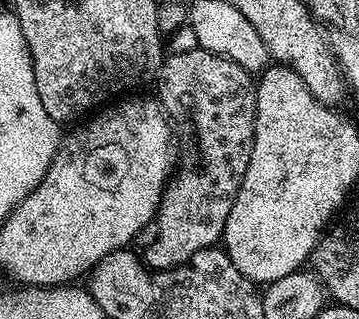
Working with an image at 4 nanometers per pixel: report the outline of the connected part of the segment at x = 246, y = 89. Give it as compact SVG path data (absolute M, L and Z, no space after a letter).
M189 46L183 52L174 52L165 57L162 61L162 66L158 70L156 77L156 85L158 84L158 93L156 99L162 106L163 112L175 125L182 124L182 128L186 133L183 134L182 140L186 145L181 145L180 156L186 160L194 160L194 164L198 168L182 168L179 167L177 171L171 175L170 183L166 185L162 201L158 207L158 215L156 221L159 224L159 233L154 245L145 245L144 259L146 265L155 270L160 268L174 268L178 264L184 264L187 260L192 258L192 254L196 254L205 248L215 247L221 241L224 234L224 226L228 222L228 214L232 214L232 206L236 202L236 198L243 195L244 189L242 183L244 182L244 174L248 170L248 162L252 154L252 146L254 145L254 123L256 122L256 102L258 101L258 86L255 77L248 70L244 70L244 66L236 66L236 62L232 62L228 58L224 58L220 54L212 54L208 50L197 46Z

